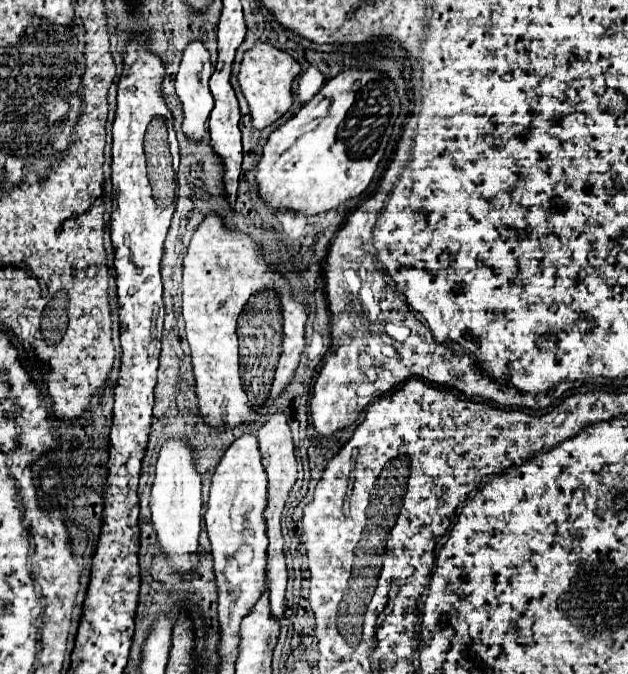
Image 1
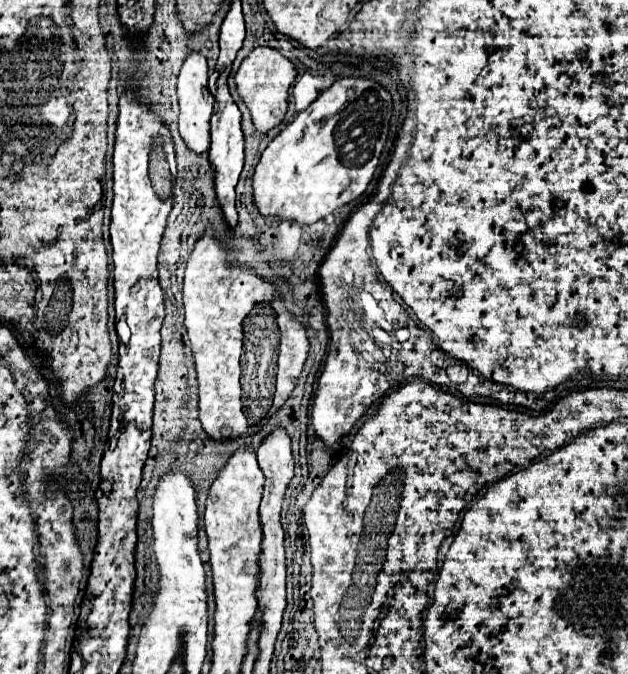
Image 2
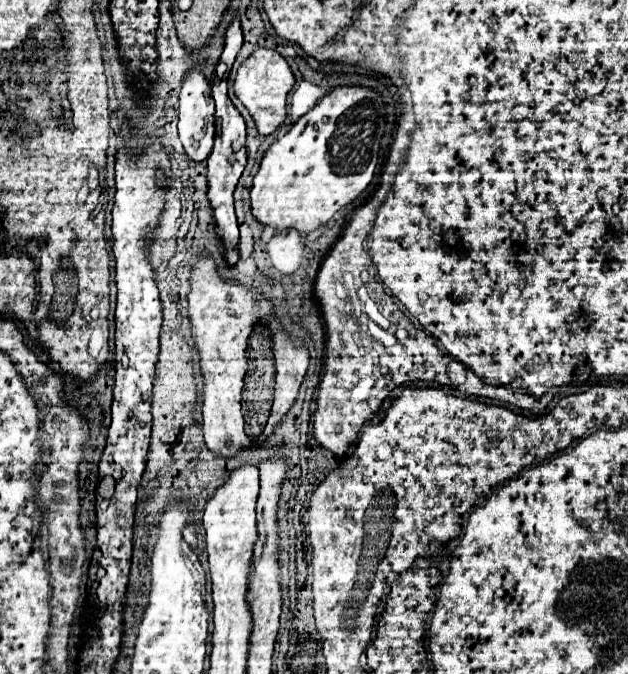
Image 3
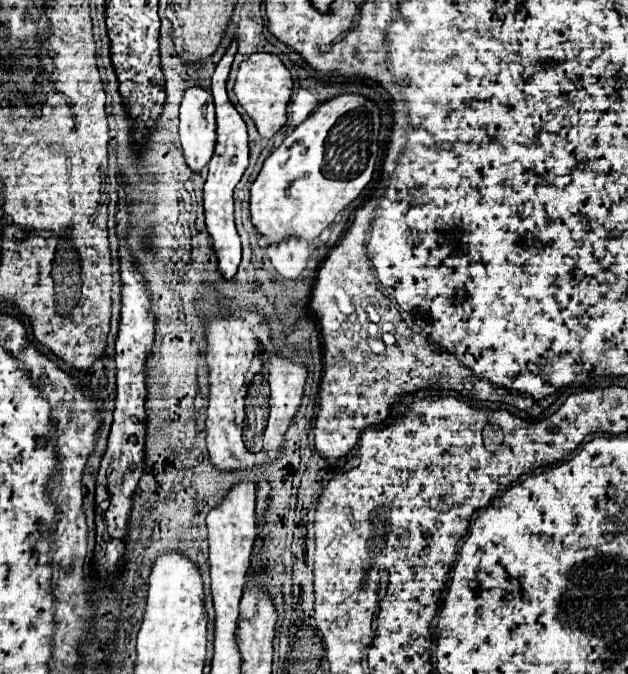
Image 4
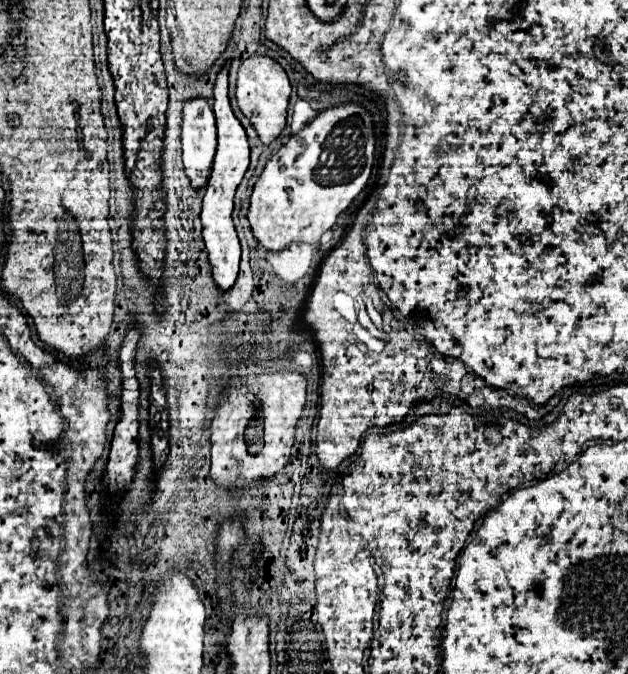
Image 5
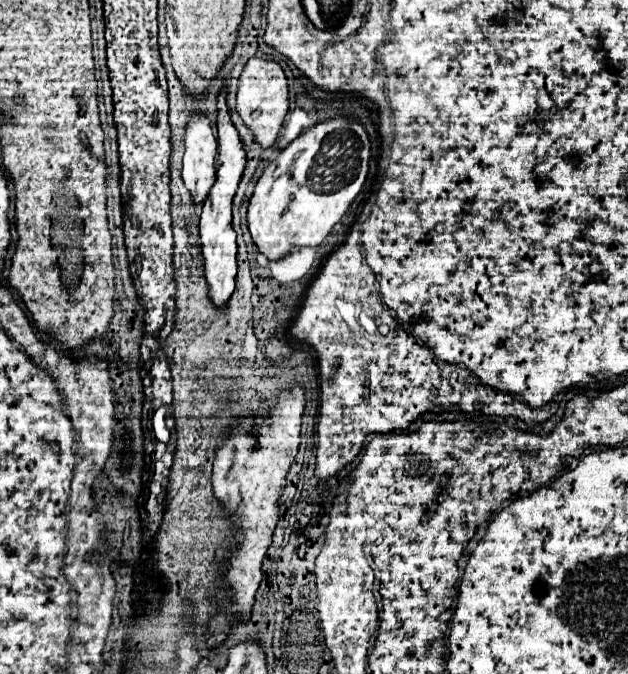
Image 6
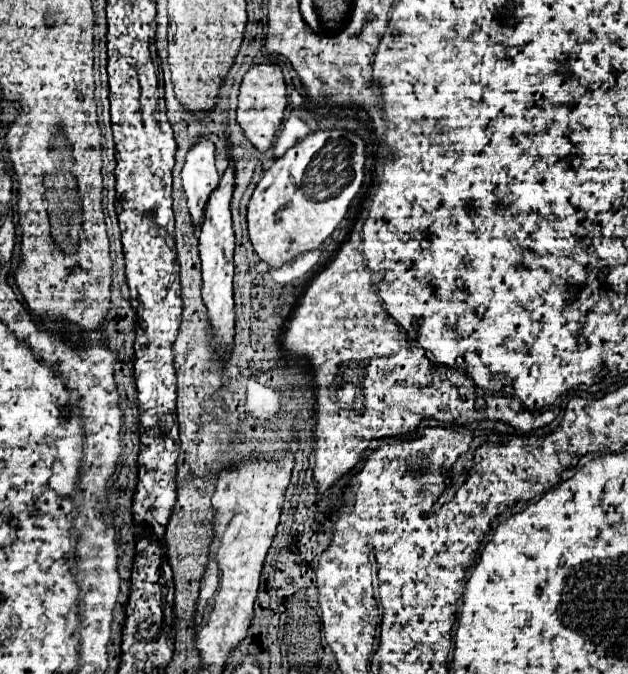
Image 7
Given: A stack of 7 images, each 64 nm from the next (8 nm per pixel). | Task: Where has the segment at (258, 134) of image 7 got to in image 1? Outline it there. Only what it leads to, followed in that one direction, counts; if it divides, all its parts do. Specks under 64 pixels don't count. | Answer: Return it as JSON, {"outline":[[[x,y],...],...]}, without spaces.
{"outline":[[[256,42],[244,54],[238,72],[238,84],[244,98],[248,100],[252,126],[256,130],[264,130],[266,126],[274,124],[292,106],[292,82],[296,80],[298,74],[300,74],[300,64],[288,52],[282,52],[266,42]]]}

